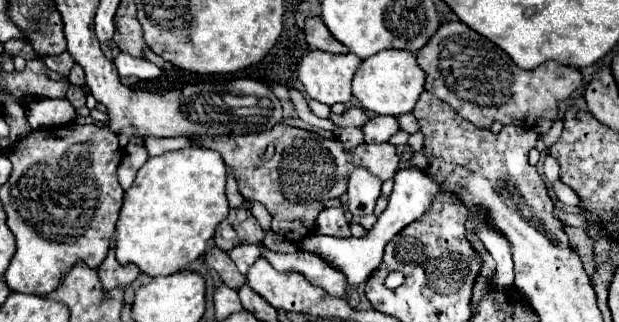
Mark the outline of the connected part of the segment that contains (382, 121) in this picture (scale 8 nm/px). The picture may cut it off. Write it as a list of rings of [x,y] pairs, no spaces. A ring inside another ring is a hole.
[[[370,116],[366,120],[366,124],[362,126],[364,132],[364,142],[366,144],[380,144],[380,142],[388,142],[390,136],[394,136],[398,132],[398,124],[396,118],[392,116]]]

